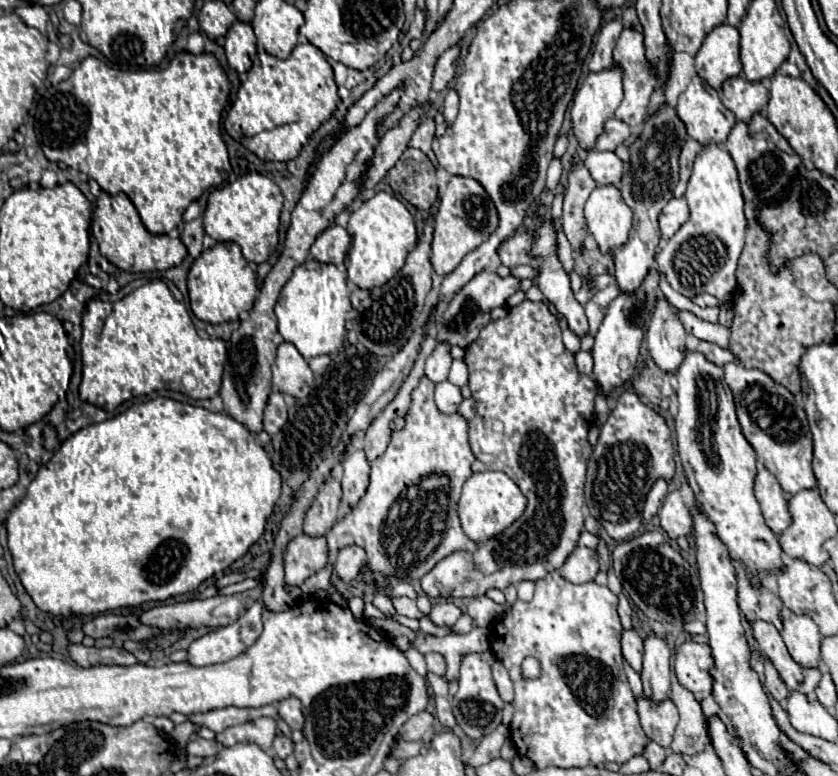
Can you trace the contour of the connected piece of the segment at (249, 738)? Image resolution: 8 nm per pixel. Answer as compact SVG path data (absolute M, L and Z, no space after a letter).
M258 718L254 722L244 722L240 726L230 726L220 732L216 740L224 746L234 746L238 742L254 742L264 750L270 750L272 740L276 736L276 722L272 718Z

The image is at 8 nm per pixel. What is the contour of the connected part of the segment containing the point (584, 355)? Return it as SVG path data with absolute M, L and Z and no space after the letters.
M578 352L576 354L576 366L582 374L590 376L592 374L592 356L590 356L590 352Z

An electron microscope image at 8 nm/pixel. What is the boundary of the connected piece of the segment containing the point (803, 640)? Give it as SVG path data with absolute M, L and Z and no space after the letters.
M792 614L792 618L784 620L782 630L784 644L790 656L804 668L818 668L820 666L820 642L822 634L818 626L808 616Z

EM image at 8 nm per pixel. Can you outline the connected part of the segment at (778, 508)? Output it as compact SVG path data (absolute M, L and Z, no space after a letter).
M764 466L758 468L754 494L756 494L756 500L758 500L760 508L762 508L766 524L772 528L774 534L780 536L790 526L792 516L790 516L788 500L786 500L784 492L782 492L780 484L776 482L776 478Z

